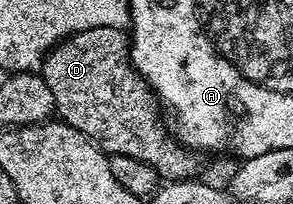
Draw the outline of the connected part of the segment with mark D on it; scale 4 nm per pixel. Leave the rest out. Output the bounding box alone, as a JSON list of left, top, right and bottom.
[40,28,199,179]

